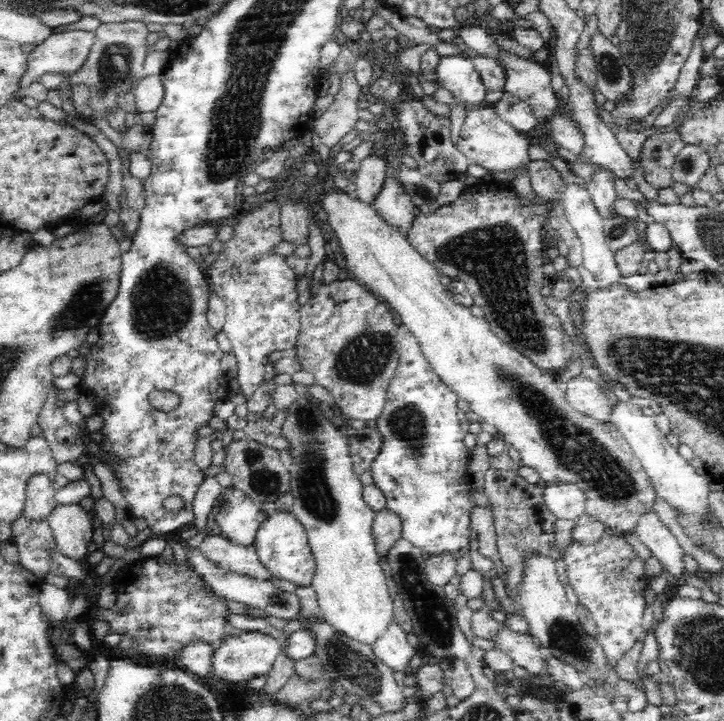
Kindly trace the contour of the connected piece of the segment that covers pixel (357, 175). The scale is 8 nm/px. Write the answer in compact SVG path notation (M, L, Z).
M378 152L368 155L359 162L359 168L354 172L354 183L357 185L355 190L355 196L357 196L362 202L374 203L378 194L382 192L384 184L387 180L386 160L384 156Z

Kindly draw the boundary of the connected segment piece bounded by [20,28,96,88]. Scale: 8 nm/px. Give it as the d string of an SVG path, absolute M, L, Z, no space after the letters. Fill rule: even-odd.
M72 28L44 38L27 56L27 69L20 80L20 88L30 86L42 74L76 74L90 54L95 35L94 30Z

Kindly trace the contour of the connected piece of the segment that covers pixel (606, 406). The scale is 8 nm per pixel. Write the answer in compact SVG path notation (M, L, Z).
M574 376L566 380L565 399L578 413L608 421L612 405L609 396L602 392L600 384L588 376Z

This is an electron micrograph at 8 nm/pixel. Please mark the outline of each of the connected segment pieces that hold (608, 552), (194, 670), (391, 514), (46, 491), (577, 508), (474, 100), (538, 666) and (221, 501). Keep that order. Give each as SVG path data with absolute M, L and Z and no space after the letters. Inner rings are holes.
M605 532L597 541L580 543L572 540L562 550L569 584L580 604L590 612L596 623L596 639L606 654L607 666L615 668L616 662L642 638L642 612L646 608L646 590L651 576L646 572L646 559L640 558L634 546L624 538Z
M195 638L188 641L180 650L181 667L190 674L200 677L211 674L212 655L217 642L204 641L202 638Z
M385 507L376 512L372 529L378 555L386 555L396 540L402 537L402 526L402 518L394 510Z
M38 474L28 482L26 500L22 517L30 522L40 523L47 520L55 512L54 479L47 474Z
M547 484L543 498L544 507L558 520L576 520L586 513L585 494L574 484Z
M462 55L441 57L436 66L436 83L452 92L454 98L464 100L468 106L484 105L486 89L473 60Z
M505 623L489 638L494 649L502 650L515 662L530 674L544 674L544 661L551 654L540 649L531 639L531 634L520 634L506 628Z
M222 488L212 513L216 515L216 523L221 528L220 534L236 546L252 546L256 534L262 524L262 512L251 498L237 488Z

